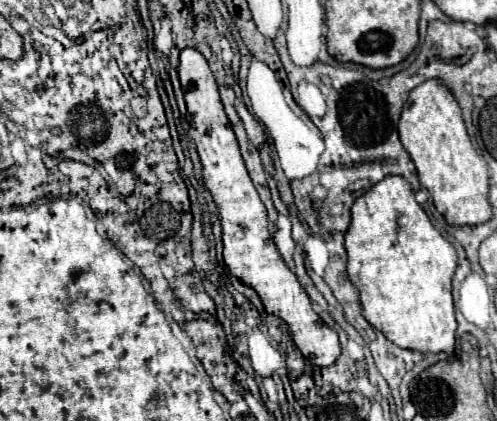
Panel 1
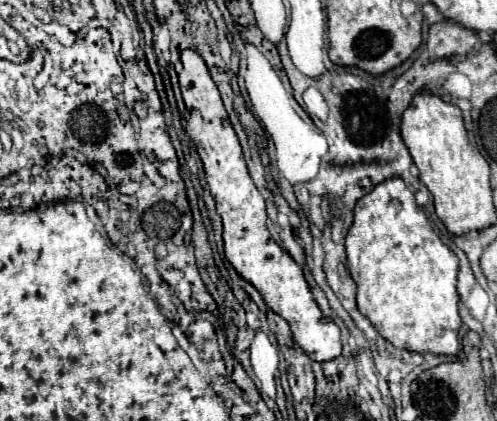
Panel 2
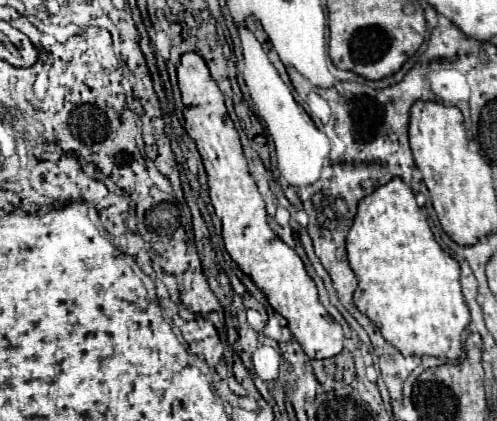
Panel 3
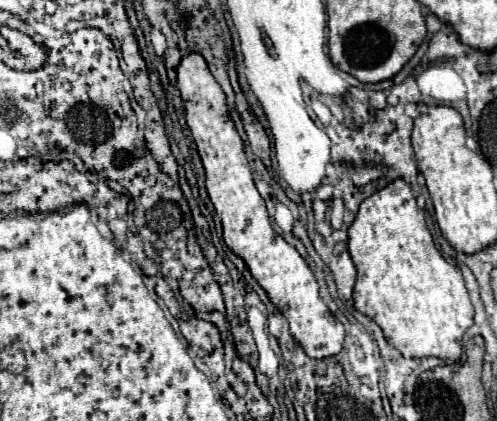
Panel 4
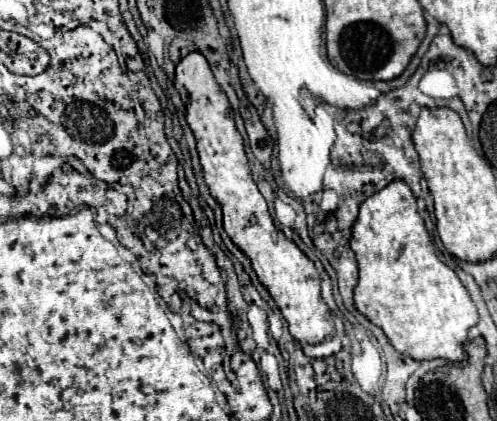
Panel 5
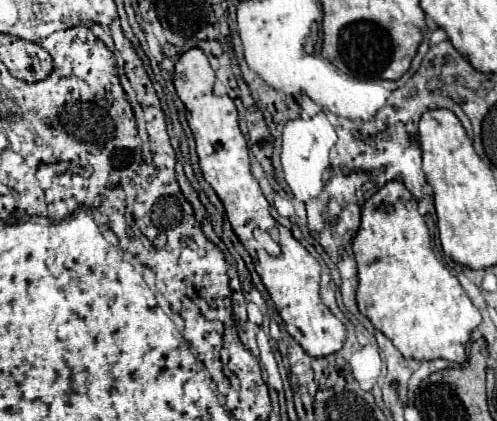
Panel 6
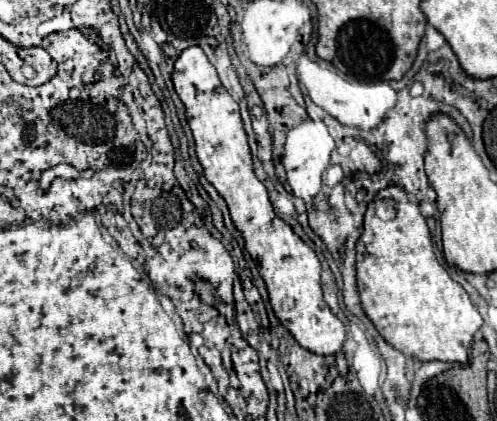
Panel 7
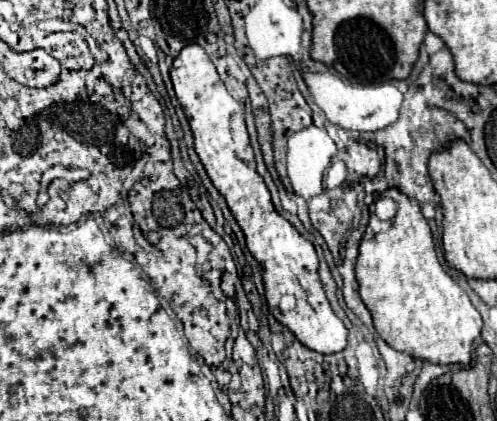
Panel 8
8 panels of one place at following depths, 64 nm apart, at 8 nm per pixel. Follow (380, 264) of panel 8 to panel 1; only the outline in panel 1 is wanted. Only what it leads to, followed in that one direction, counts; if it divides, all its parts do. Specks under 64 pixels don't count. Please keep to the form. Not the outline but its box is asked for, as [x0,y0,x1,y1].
[346,176,458,352]

